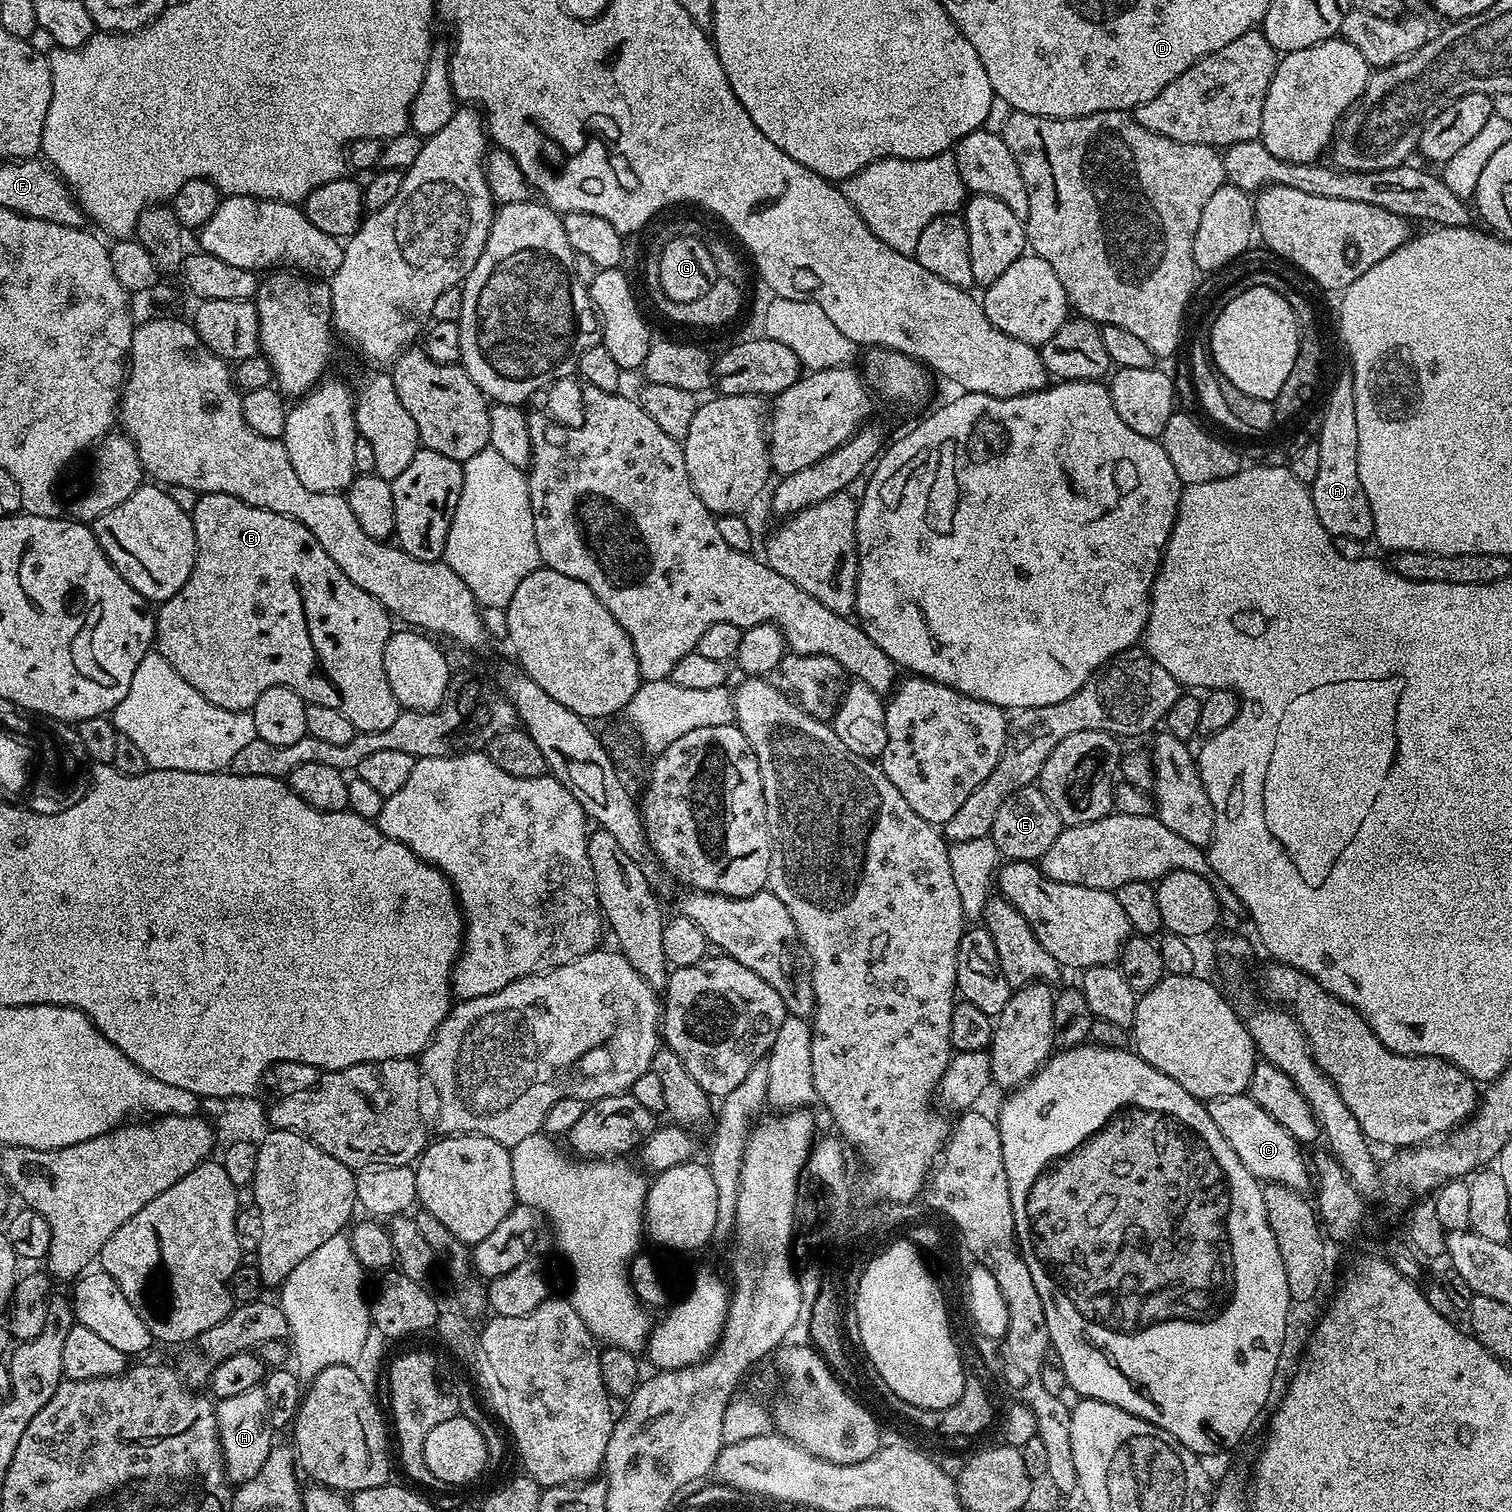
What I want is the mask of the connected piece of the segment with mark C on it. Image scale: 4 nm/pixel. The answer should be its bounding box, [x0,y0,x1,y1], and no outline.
[1206,1094,1310,1190]

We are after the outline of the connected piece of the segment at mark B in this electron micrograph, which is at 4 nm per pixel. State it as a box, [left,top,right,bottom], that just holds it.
[155,492,402,732]

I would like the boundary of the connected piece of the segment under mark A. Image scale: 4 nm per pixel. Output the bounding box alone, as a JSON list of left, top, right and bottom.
[1310,374,1374,540]

